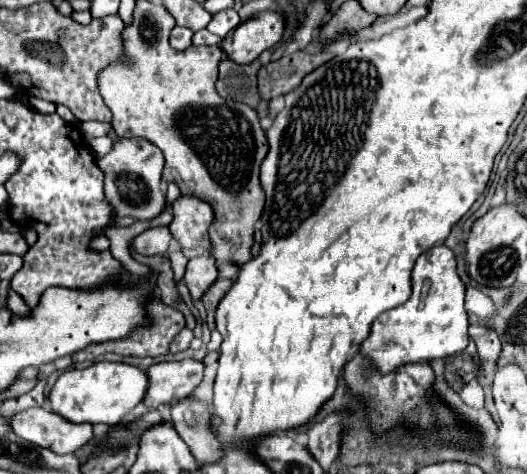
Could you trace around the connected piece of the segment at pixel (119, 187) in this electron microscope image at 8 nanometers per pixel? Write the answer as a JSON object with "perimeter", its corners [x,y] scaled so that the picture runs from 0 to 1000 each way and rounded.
{"perimeter":[[[226,291],[214,316],[184,338],[184,350],[199,363],[199,414],[211,426],[218,456],[252,456],[260,464],[287,464],[317,435],[313,409],[306,409],[306,359],[309,325],[279,295]]]}

